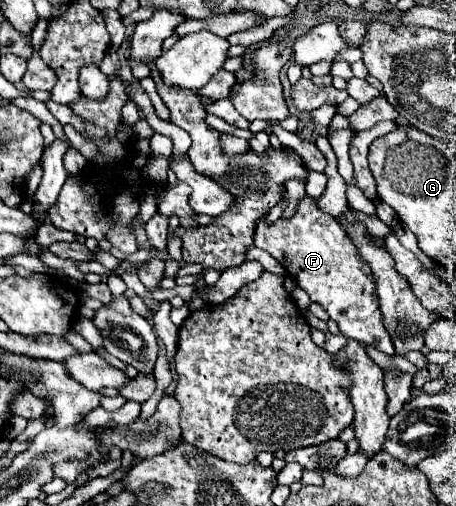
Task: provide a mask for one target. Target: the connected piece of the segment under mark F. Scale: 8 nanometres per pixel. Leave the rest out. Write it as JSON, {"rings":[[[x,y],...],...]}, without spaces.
{"rings":[[[304,197],[292,219],[278,219],[274,225],[258,221],[254,245],[268,251],[290,277],[310,295],[310,299],[322,305],[330,319],[334,319],[340,331],[364,345],[376,347],[378,351],[394,357],[394,345],[382,325],[382,313],[376,297],[376,285],[370,265],[358,255],[354,241],[346,229],[336,223],[334,217],[322,213],[312,197]]]}

